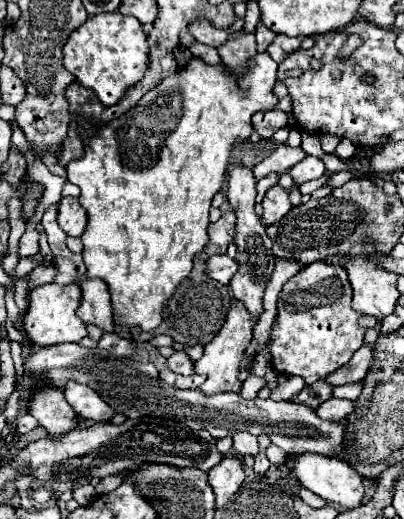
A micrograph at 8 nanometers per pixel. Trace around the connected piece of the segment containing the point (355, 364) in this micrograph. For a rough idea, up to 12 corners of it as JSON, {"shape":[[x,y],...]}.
{"shape":[[374,345],[360,347],[340,369],[326,375],[332,387],[358,383],[368,373]]}

